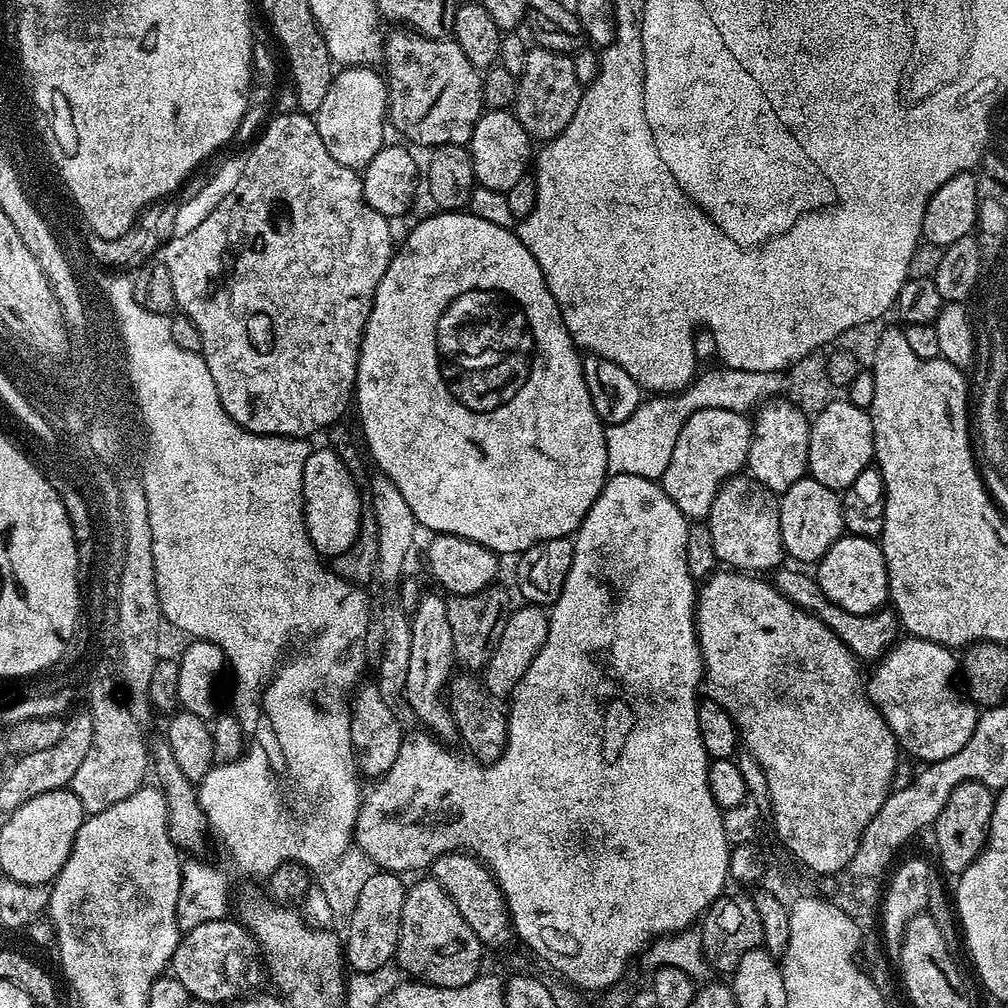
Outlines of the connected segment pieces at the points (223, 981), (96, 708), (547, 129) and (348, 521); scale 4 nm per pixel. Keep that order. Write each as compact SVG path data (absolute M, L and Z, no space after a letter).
M225 918L214 922L202 922L194 930L183 933L180 945L174 950L170 965L171 975L182 986L186 986L189 997L205 1000L214 1006L235 1001L243 997L251 988L260 984L260 975L266 972L259 948L251 933L235 919Z
M100 692L92 700L92 741L82 766L78 766L70 785L70 791L82 802L85 814L101 812L122 798L130 798L139 788L145 787L150 776L150 748L145 733L140 729L127 703L119 696Z
M539 46L529 47L526 54L526 66L522 66L522 74L516 85L514 115L533 141L547 142L570 126L570 118L574 118L574 110L578 110L578 102L582 91L582 80L576 73L576 64L571 55L555 52Z
M317 447L306 458L306 470L302 474L304 483L304 525L310 542L317 553L324 558L334 558L346 550L360 533L361 489L356 486L356 479L346 470L342 458L331 447Z

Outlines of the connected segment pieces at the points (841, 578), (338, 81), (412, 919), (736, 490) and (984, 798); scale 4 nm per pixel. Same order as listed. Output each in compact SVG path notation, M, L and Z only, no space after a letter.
M841 535L815 565L814 575L824 592L824 597L833 600L847 612L874 612L883 609L889 599L884 549L875 539L866 536Z
M373 67L344 68L333 75L329 93L314 114L314 119L326 150L336 162L361 171L383 148L388 128L387 101L387 83Z
M425 878L405 891L394 960L412 975L409 977L439 988L466 986L481 971L480 952L479 938L436 880Z
M737 474L724 483L710 506L706 523L710 530L710 538L714 538L714 554L721 565L749 574L768 574L764 572L771 573L785 563L786 553L782 542L777 493L772 492L765 484L760 484L752 475Z
M967 780L954 786L950 798L946 798L942 814L934 825L936 852L940 855L940 864L946 871L953 874L965 872L978 859L988 842L988 831L995 805L996 797L993 789L985 784L979 784L977 780Z

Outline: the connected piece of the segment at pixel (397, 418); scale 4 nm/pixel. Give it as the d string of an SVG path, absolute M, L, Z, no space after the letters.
M440 210L435 214L437 216L428 216L421 224L414 225L412 233L405 238L404 245L401 248L399 245L395 249L386 274L382 274L382 282L378 282L378 290L372 303L370 318L366 322L366 330L364 331L362 346L360 347L360 361L358 362L358 370L356 371L354 408L360 411L360 424L364 427L365 441L363 440L363 443L366 445L367 455L370 457L370 460L370 455L372 455L372 460L376 463L375 467L388 475L390 481L398 486L398 494L402 494L402 497L406 498L406 503L410 506L410 510L413 511L417 525L421 529L429 528L429 533L461 536L467 540L478 542L490 549L491 552L497 554L503 554L503 552L519 554L543 540L558 538L559 536L571 537L586 518L590 506L594 506L598 494L604 489L604 481L610 475L608 459L606 458L606 438L604 437L606 428L601 423L598 414L595 413L594 405L591 402L590 391L587 389L586 378L583 374L581 353L566 330L566 322L562 322L562 314L558 310L558 302L554 302L554 294L550 294L550 290L546 286L546 278L542 274L542 270L538 266L534 254L530 254L530 250L526 250L526 246L520 241L519 235L512 228L496 226L484 218L474 216L468 210Z

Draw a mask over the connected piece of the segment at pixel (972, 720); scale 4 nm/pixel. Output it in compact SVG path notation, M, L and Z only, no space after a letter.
M900 638L875 661L877 664L872 672L872 680L870 676L866 684L872 699L876 701L876 707L884 715L892 733L896 735L897 745L903 751L905 748L910 755L917 756L920 762L941 760L950 758L950 754L958 754L958 750L962 750L962 746L966 746L966 742L972 737L976 725L977 705L965 695L961 685L960 688L956 685L958 660L952 656L955 655L942 644L929 640Z

